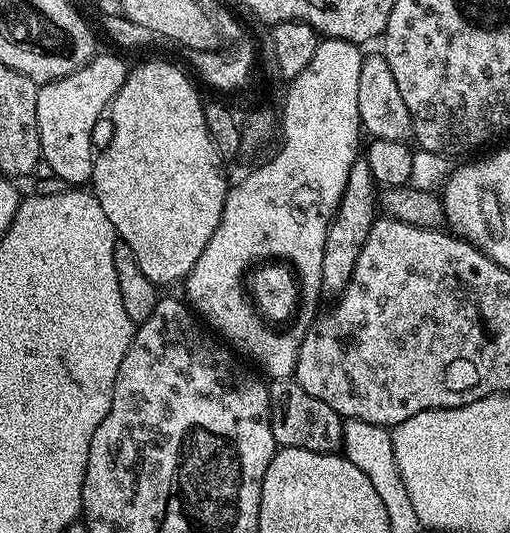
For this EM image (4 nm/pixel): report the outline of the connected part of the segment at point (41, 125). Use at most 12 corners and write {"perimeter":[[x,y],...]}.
{"perimeter":[[100,52],[38,86],[41,157],[91,180],[91,136],[129,72]]}

